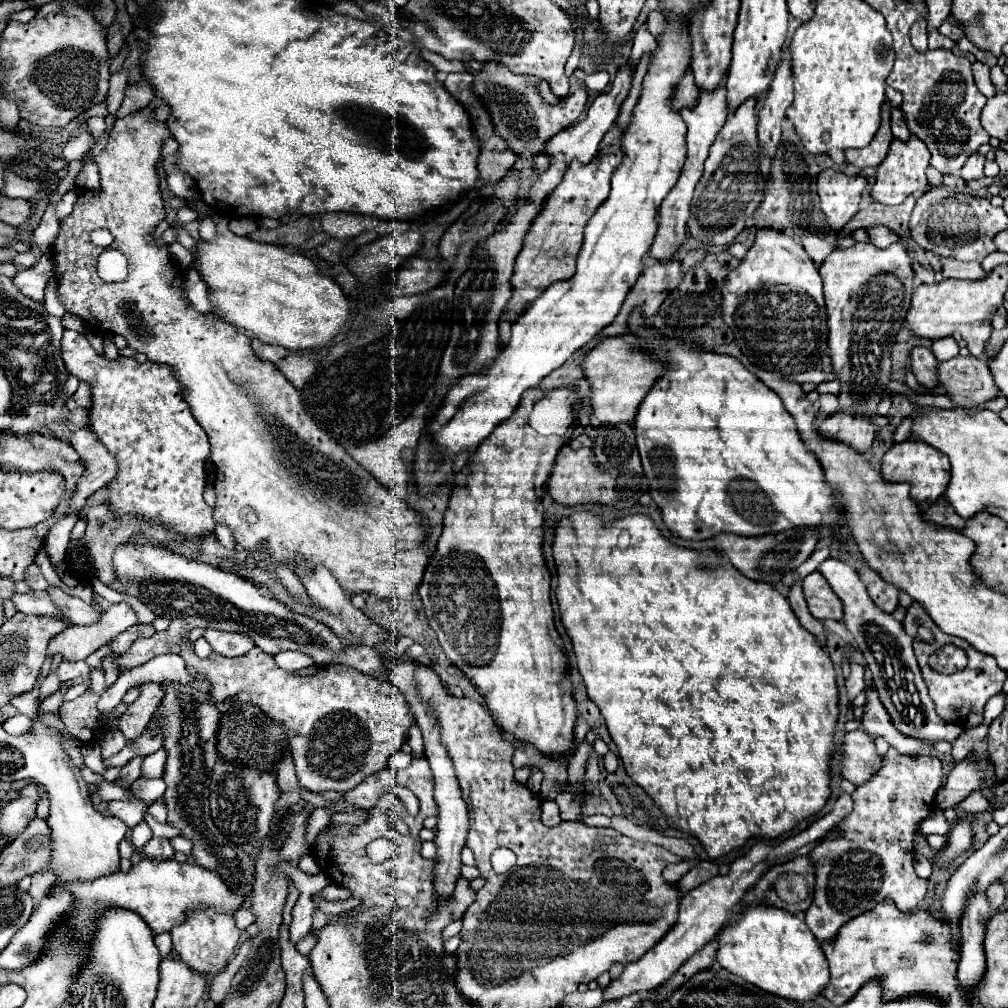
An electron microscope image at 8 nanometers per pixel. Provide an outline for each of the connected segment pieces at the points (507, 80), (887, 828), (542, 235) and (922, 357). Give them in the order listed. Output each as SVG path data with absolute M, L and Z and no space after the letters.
M493 60L483 62L481 76L487 78L473 78L473 92L481 98L485 108L493 108L487 112L495 134L503 138L507 148L521 158L531 158L541 154L545 142L563 128L567 128L569 124L577 122L577 118L585 110L585 104L589 102L587 88L577 88L557 104L547 104L543 102L537 90L537 78L527 74L513 74L507 66Z
M889 748L879 772L853 792L855 808L839 824L841 834L831 832L811 852L817 882L805 924L819 942L833 942L845 922L885 898L891 898L901 912L911 912L925 898L927 880L921 880L913 870L913 836L929 816L941 786L943 766L937 756L911 756Z
M607 146L599 152L599 156L587 164L581 166L577 160L567 168L563 182L553 190L553 194L547 198L541 214L531 224L531 230L525 236L525 246L521 254L515 260L515 270L511 276L511 288L513 296L509 300L509 306L501 314L499 322L499 346L503 348L511 338L511 326L517 316L527 308L529 300L533 300L533 294L525 294L525 290L535 290L535 294L543 292L549 284L557 280L567 280L575 274L575 260L583 242L583 230L593 212L607 200L609 188L611 188L611 174L615 166L619 166L619 160L623 160L619 146Z
M913 348L913 354L911 354L911 370L913 370L917 382L923 388L927 388L929 392L933 392L939 386L937 358L933 356L933 352L929 348Z

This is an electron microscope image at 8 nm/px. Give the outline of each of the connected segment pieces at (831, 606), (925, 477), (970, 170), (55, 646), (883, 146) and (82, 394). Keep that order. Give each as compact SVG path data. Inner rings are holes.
M813 572L807 578L803 578L801 586L803 586L809 612L817 620L841 620L843 618L841 600L835 596L831 586L819 572Z
M907 440L893 444L893 448L883 456L881 474L887 482L909 482L911 498L919 504L935 504L943 496L951 480L951 468L947 456L943 456L943 452L931 448L931 444L923 440Z
M979 152L971 154L965 162L965 168L961 170L963 178L981 178L983 176L983 164L985 164L985 156L981 156Z
M115 604L105 610L95 624L89 626L69 626L55 638L51 638L47 656L63 656L63 660L77 662L85 660L89 654L109 644L117 634L135 626L139 620L127 604Z
M885 102L881 108L881 126L879 126L875 138L871 140L871 144L861 150L845 152L845 158L849 164L853 164L857 168L877 168L885 160L889 144L893 140L891 126L889 126L889 114L891 114L891 106Z
M79 382L79 388L73 394L73 400L77 402L77 406L83 406L83 408L91 406L91 386L89 386L89 382Z

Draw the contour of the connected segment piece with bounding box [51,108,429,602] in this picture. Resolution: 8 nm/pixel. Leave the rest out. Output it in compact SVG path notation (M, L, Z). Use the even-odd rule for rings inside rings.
M149 108L113 124L107 146L95 156L101 174L101 190L75 188L77 202L73 204L73 212L61 220L57 240L51 248L59 302L69 314L83 318L89 330L97 334L121 334L129 348L145 354L151 362L161 362L171 368L195 420L205 430L211 444L211 462L217 472L213 520L231 530L235 542L247 552L247 558L251 558L255 566L271 568L281 562L293 568L295 554L301 554L307 564L325 566L349 596L367 592L391 602L411 600L429 564L425 534L419 532L419 512L393 496L365 468L349 458L327 432L313 424L303 410L299 390L273 362L255 356L245 334L239 334L235 326L225 324L215 314L199 314L191 308L181 288L183 268L169 258L167 246L159 246L153 240L153 230L165 218L157 162L163 140L169 136L171 132L167 126L157 122ZM95 228L107 228L115 236L113 250L127 256L129 276L125 282L109 284L97 276L97 258L103 248L95 248L89 240Z

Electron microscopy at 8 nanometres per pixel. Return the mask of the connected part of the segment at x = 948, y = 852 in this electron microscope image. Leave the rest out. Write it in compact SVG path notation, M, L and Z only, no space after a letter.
M969 818L953 824L953 828L949 832L949 840L947 840L949 844L945 850L937 852L937 858L941 862L949 862L949 860L961 856L963 852L967 852L971 848L971 842L973 842L971 838L973 838L973 834L971 834L971 820Z

